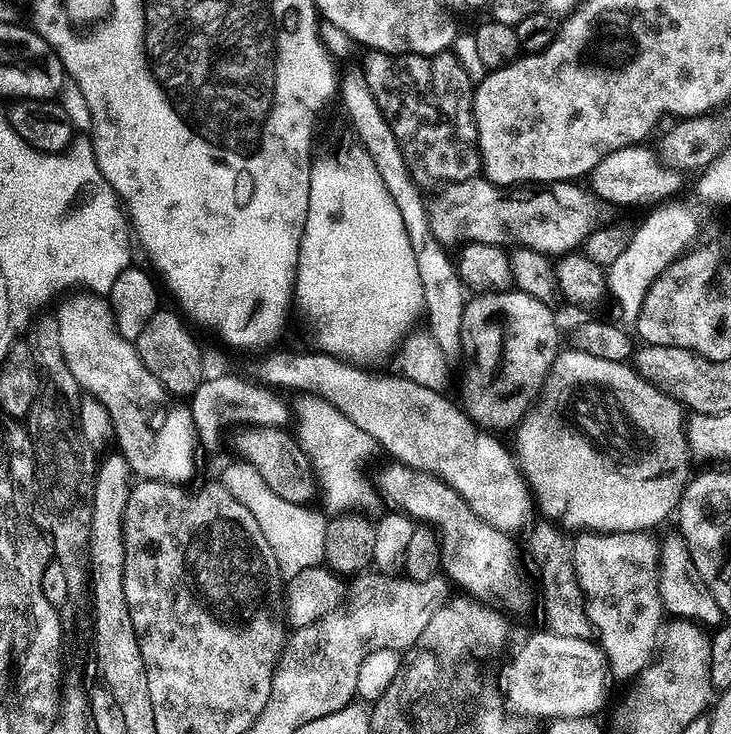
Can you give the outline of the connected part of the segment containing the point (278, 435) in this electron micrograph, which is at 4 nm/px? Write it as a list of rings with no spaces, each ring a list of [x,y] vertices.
[[[258,424],[240,426],[235,430],[237,432],[232,436],[232,448],[237,452],[236,456],[258,470],[267,486],[270,486],[279,498],[304,505],[312,502],[312,495],[317,495],[318,492],[316,476],[312,473],[310,458],[306,458],[302,446],[291,431],[283,427]]]

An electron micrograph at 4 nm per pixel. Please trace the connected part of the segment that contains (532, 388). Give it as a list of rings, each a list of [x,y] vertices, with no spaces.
[[[509,290],[473,295],[462,310],[459,355],[464,356],[458,403],[485,430],[515,429],[528,413],[554,358],[562,351],[553,305]]]

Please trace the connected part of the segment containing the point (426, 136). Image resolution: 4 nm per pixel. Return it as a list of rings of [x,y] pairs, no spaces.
[[[372,50],[367,55],[362,60],[366,86],[370,86],[378,110],[390,122],[412,177],[418,182],[473,179],[481,171],[472,113],[474,81],[462,70],[455,52],[423,56]]]

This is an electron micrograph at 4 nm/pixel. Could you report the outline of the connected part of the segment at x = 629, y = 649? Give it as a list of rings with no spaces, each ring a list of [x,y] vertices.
[[[601,532],[577,536],[580,537],[571,541],[572,568],[576,571],[588,619],[593,624],[595,635],[600,635],[598,643],[615,671],[617,668],[620,672],[638,674],[653,659],[666,616],[658,590],[659,545],[655,539],[651,540],[648,532]]]

